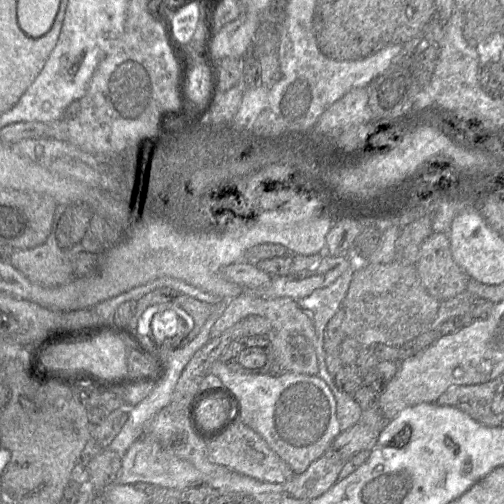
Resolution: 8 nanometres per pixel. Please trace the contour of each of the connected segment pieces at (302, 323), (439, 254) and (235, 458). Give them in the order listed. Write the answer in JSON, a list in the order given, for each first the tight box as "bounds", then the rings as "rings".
[{"bounds":[210,248,356,386],"rings":[[[354,248],[349,249],[347,254],[349,267],[330,285],[314,290],[304,298],[278,297],[269,298],[244,292],[242,295],[231,298],[226,303],[226,308],[222,315],[214,323],[210,331],[210,339],[217,337],[226,329],[229,329],[239,321],[250,315],[258,315],[268,319],[274,330],[287,330],[296,332],[307,337],[313,344],[318,359],[318,376],[324,380],[328,386],[330,383],[336,385],[334,377],[329,373],[326,365],[326,353],[324,350],[324,332],[329,320],[335,315],[342,305],[342,301],[347,293],[353,274],[356,272],[356,253]]]},{"bounds":[416,232,470,299],"rings":[[[433,232],[423,241],[416,268],[423,287],[435,298],[449,299],[467,289],[470,277],[454,261],[446,233]]]},{"bounds":[208,421,294,483],"rings":[[[241,421],[208,443],[208,457],[215,464],[262,482],[281,483],[294,475],[291,467],[269,447],[264,438]]]}]

